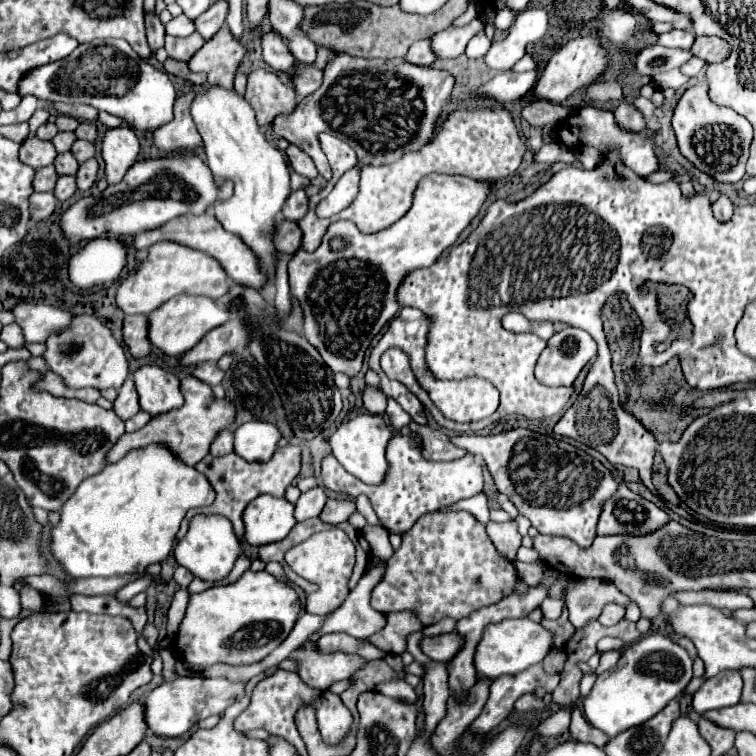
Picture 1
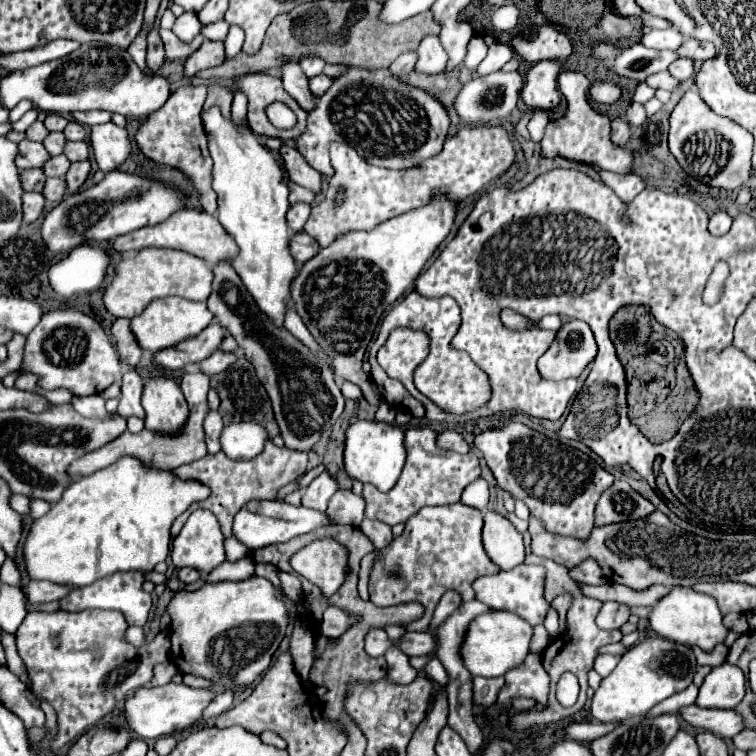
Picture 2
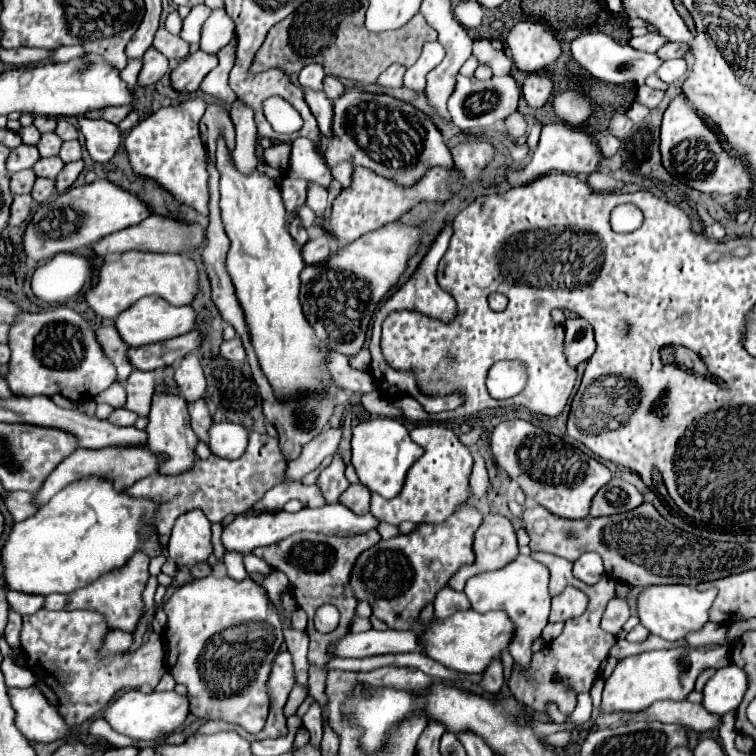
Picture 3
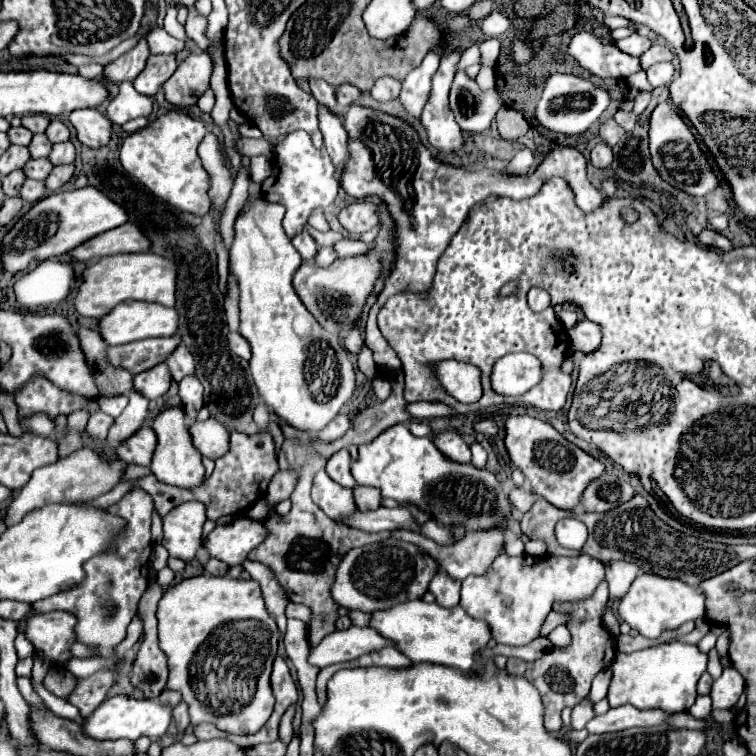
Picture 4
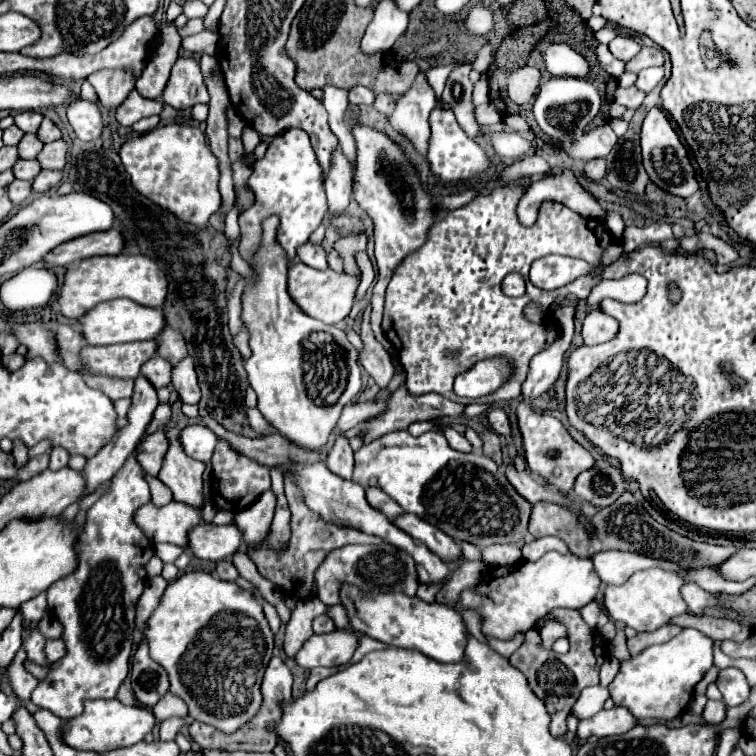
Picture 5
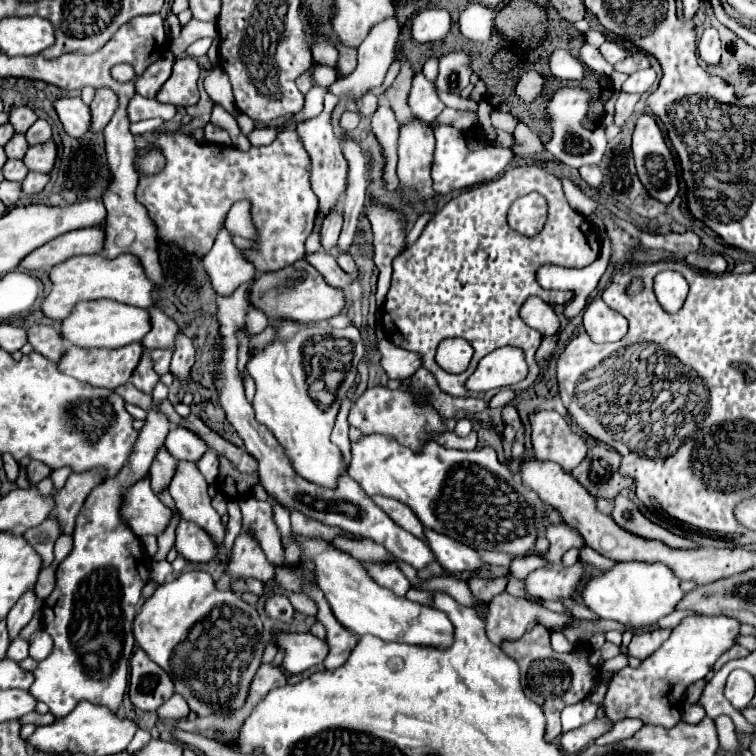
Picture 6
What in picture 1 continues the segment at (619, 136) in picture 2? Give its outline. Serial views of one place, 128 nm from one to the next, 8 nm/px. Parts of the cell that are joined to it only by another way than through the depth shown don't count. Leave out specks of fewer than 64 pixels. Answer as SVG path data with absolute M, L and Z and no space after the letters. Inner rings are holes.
M624 100L614 110L614 116L616 116L616 124L622 130L628 130L628 132L642 132L644 130L644 124L646 124L644 116L632 104L626 104Z

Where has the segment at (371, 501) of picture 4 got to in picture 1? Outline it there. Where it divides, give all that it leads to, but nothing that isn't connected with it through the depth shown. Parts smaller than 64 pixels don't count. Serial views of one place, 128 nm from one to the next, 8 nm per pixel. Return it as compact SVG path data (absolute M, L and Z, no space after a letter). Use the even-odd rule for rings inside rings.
M330 498L330 500L326 502L320 518L322 518L322 522L336 526L336 524L340 524L340 522L346 522L354 512L356 512L354 500L332 500L332 498Z

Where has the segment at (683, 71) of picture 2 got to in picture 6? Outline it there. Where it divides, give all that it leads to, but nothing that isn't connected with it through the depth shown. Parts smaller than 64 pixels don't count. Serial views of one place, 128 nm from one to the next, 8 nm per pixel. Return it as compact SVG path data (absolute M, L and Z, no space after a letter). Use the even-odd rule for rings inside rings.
M652 68L646 70L638 70L632 76L628 76L628 80L622 84L622 92L630 92L630 94L644 94L650 90L650 86L656 80L656 72Z

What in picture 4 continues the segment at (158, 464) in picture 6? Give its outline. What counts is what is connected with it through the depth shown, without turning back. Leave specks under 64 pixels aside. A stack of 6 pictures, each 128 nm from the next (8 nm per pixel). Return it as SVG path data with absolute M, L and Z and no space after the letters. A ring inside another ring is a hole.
M144 426L140 432L136 432L132 438L128 438L124 444L120 444L118 458L130 464L140 464L140 466L150 466L154 450L156 450L156 434L152 428Z

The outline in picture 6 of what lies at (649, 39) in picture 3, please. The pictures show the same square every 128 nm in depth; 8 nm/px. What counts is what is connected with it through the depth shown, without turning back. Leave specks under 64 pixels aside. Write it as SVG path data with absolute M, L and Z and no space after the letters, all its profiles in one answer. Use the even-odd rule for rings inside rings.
M604 42L602 44L602 56L606 56L606 60L614 64L614 62L624 60L628 56L628 52L620 44L616 44L616 42Z

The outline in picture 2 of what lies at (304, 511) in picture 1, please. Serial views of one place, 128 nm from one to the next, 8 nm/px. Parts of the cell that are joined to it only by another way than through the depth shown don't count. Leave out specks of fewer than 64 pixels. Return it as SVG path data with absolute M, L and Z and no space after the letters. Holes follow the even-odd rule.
M324 470L320 476L316 476L312 480L312 484L302 492L302 506L306 508L314 508L324 512L330 498L334 496L334 492L338 490L338 482L328 474L328 470Z

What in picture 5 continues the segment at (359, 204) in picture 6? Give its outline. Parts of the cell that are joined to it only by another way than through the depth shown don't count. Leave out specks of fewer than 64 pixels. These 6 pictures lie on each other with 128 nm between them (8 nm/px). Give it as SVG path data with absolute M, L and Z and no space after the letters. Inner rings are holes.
M324 88L324 108L328 110L330 116L330 128L336 134L340 148L344 150L344 156L350 160L354 166L356 162L356 144L352 136L350 124L346 124L346 110L348 110L348 90L340 88Z

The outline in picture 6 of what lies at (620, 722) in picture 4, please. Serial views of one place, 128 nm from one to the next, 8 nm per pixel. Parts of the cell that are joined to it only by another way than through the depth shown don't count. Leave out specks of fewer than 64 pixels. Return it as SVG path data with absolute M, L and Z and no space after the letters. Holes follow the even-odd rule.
M598 716L592 722L576 728L576 730L564 732L560 736L560 750L564 754L578 754L586 746L590 746L598 736L602 736L604 732L608 732L610 728L612 728L612 724L604 716Z

